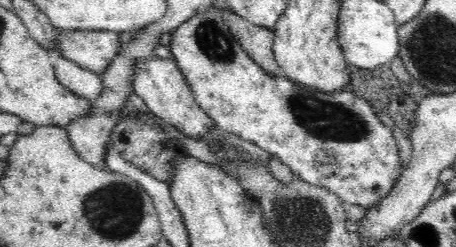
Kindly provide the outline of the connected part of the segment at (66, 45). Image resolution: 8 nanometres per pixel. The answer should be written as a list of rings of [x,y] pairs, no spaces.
[[[55,28],[57,56],[102,74],[120,53],[119,33]]]

